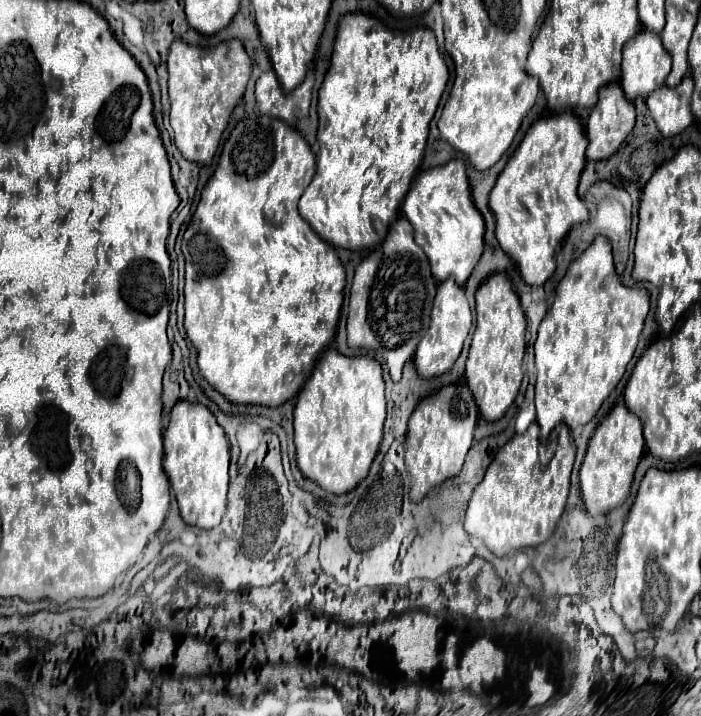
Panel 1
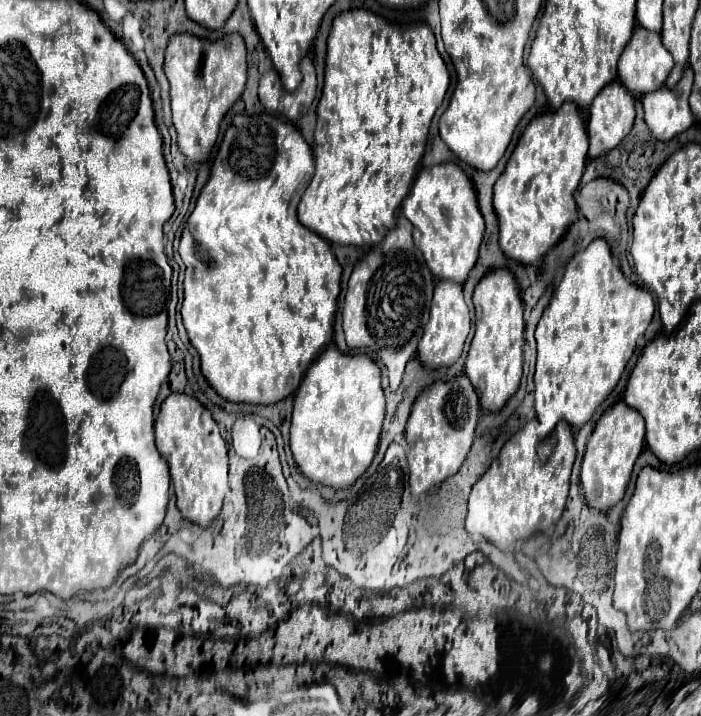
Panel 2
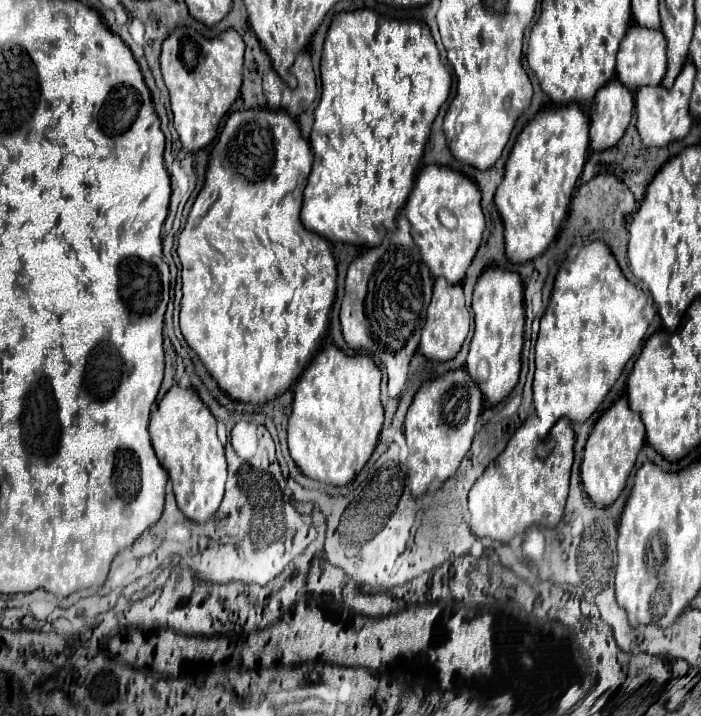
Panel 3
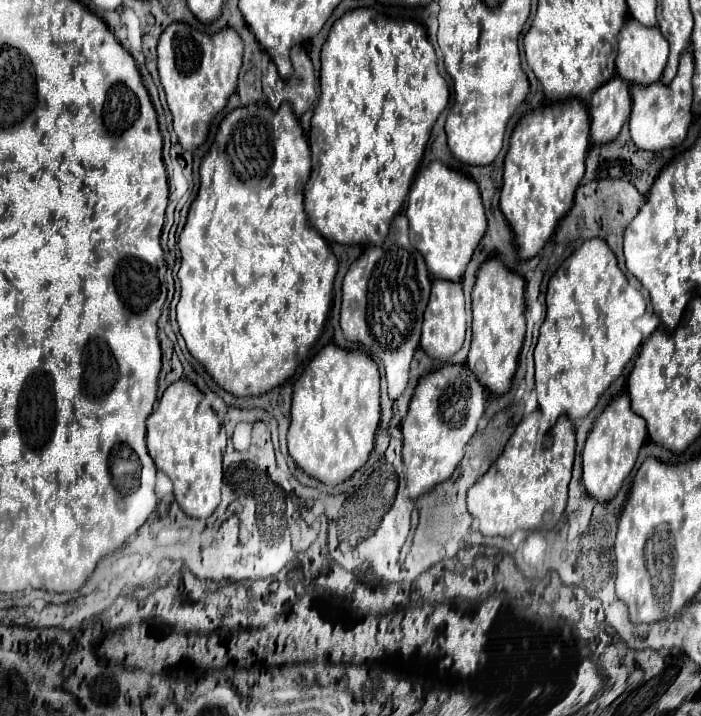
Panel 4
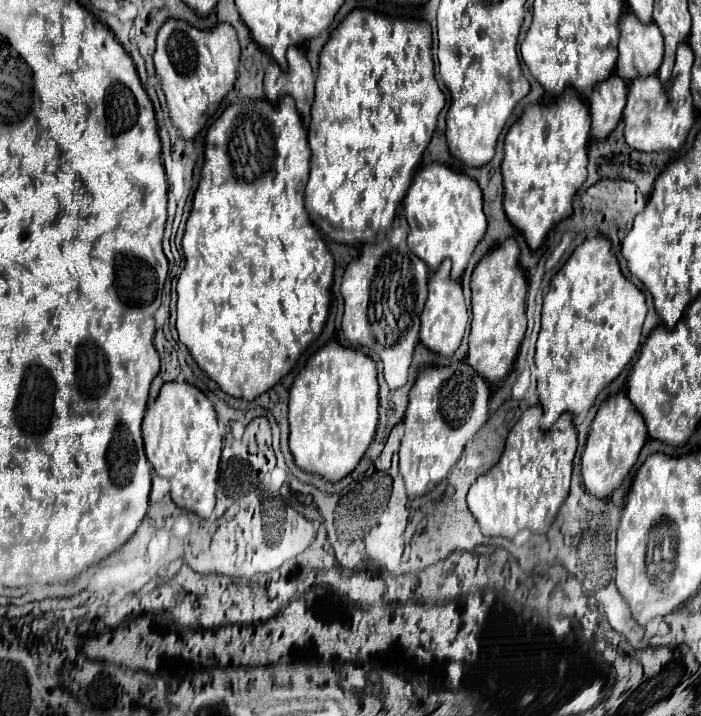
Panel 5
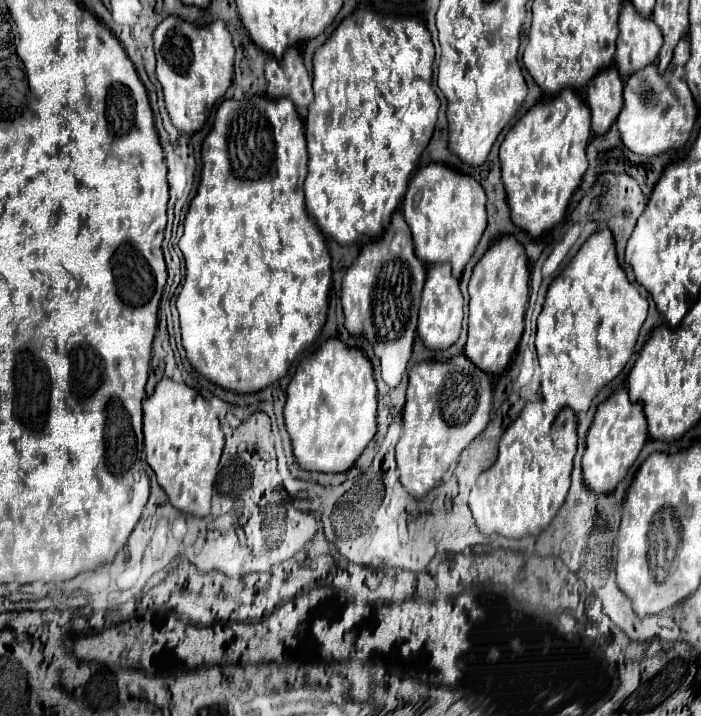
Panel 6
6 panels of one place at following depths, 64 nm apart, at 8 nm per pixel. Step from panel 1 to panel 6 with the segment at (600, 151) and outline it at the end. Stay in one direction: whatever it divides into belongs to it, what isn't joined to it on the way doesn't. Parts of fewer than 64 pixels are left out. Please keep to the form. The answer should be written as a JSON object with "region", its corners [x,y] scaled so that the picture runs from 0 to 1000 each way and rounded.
{"region":[[[862,95],[839,115],[839,148],[845,156],[845,184],[862,187],[887,154],[890,112],[876,95]]]}

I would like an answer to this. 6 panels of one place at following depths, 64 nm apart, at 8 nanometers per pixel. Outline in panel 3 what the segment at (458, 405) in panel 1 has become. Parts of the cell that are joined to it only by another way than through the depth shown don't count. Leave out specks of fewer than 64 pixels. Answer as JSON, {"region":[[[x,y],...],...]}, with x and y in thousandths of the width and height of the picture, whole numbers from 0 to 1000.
{"region":[[[662,514],[642,517],[599,539],[576,589],[576,609],[585,628],[579,648],[588,693],[608,690],[616,676],[631,676],[650,659],[679,606],[679,589],[688,578],[688,567],[688,547]]]}

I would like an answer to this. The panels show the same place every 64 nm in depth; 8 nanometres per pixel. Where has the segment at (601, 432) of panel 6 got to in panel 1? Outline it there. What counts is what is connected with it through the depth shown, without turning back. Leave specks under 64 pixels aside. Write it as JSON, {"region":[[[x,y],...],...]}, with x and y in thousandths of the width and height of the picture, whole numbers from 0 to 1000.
{"region":[[[879,564],[870,573],[870,578],[862,581],[847,609],[842,612],[839,631],[827,654],[827,684],[836,712],[845,721],[867,718],[896,696],[904,656],[916,634],[919,634],[919,606],[913,584],[904,575],[896,575],[890,564]]]}

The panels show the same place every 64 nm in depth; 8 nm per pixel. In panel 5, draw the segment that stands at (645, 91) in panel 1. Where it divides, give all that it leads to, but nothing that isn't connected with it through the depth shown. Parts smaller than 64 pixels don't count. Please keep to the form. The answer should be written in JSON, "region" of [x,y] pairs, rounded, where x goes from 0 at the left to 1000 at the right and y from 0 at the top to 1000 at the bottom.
{"region":[[[899,14],[887,20],[882,39],[884,56],[879,103],[890,112],[936,103],[947,75],[947,56],[942,39],[933,31],[913,31]]]}

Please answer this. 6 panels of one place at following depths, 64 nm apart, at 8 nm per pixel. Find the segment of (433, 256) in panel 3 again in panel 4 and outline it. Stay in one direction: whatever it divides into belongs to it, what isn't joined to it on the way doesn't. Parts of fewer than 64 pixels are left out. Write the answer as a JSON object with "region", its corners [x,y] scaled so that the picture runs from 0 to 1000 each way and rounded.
{"region":[[[616,226],[599,235],[593,243],[582,271],[579,302],[585,310],[582,330],[588,344],[605,358],[613,383],[622,388],[656,394],[676,346],[693,324],[693,299],[682,257],[631,226]]]}

